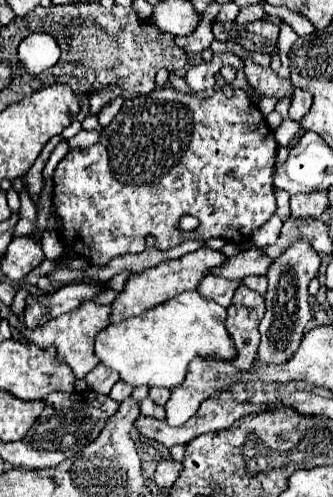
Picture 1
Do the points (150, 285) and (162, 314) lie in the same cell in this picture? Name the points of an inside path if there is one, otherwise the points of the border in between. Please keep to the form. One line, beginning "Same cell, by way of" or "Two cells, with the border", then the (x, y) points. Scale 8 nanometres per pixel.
Two cells, with the border (142, 315), (149, 311), (149, 309), (153, 309), (154, 306), (157, 307), (157, 305), (166, 303), (169, 299), (176, 297)

